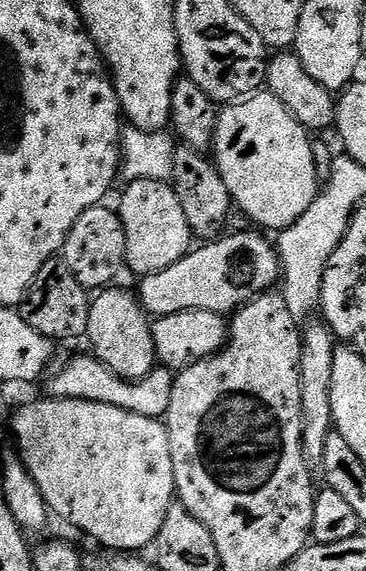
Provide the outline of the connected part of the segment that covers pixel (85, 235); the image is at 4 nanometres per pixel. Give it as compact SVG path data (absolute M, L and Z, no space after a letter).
M98 205L87 209L71 225L71 233L65 238L63 258L67 269L75 273L75 281L83 285L85 290L96 293L112 284L113 279L122 270L126 270L125 261L125 230L120 214L106 205Z

